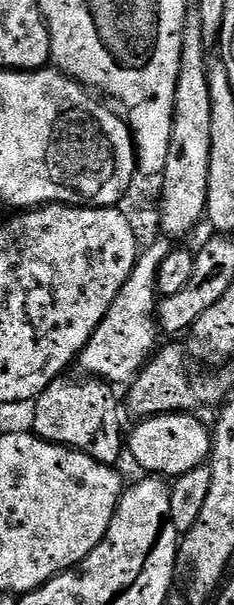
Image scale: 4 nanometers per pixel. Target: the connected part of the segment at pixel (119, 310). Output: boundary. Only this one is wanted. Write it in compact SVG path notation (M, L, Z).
M158 238L155 244L150 244L147 248L145 245L141 249L132 274L128 274L128 282L124 282L108 314L104 314L100 326L96 326L92 338L84 346L84 350L78 353L77 367L82 367L87 377L111 386L126 386L133 381L147 360L153 357L159 343L158 336L160 337L160 325L156 319L156 305L160 299L156 274L160 262L164 262L164 258L168 258L172 250L171 245L165 243L169 244L165 239Z

